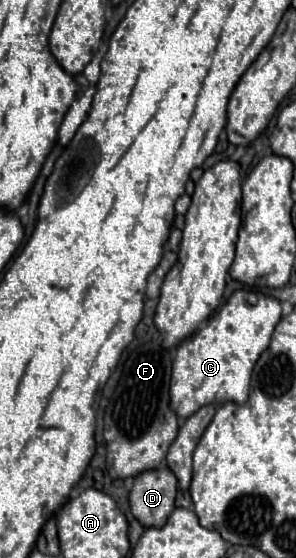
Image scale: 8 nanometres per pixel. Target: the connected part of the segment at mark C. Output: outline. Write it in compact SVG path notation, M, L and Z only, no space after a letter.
M244 291L232 293L226 305L212 319L208 319L208 323L204 323L196 335L186 339L176 349L170 379L172 411L186 419L210 403L232 401L244 405L248 401L252 369L260 353L266 351L266 345L270 345L270 337L274 333L274 325L280 321L280 315L280 301L274 297L258 293L258 303L250 305Z

